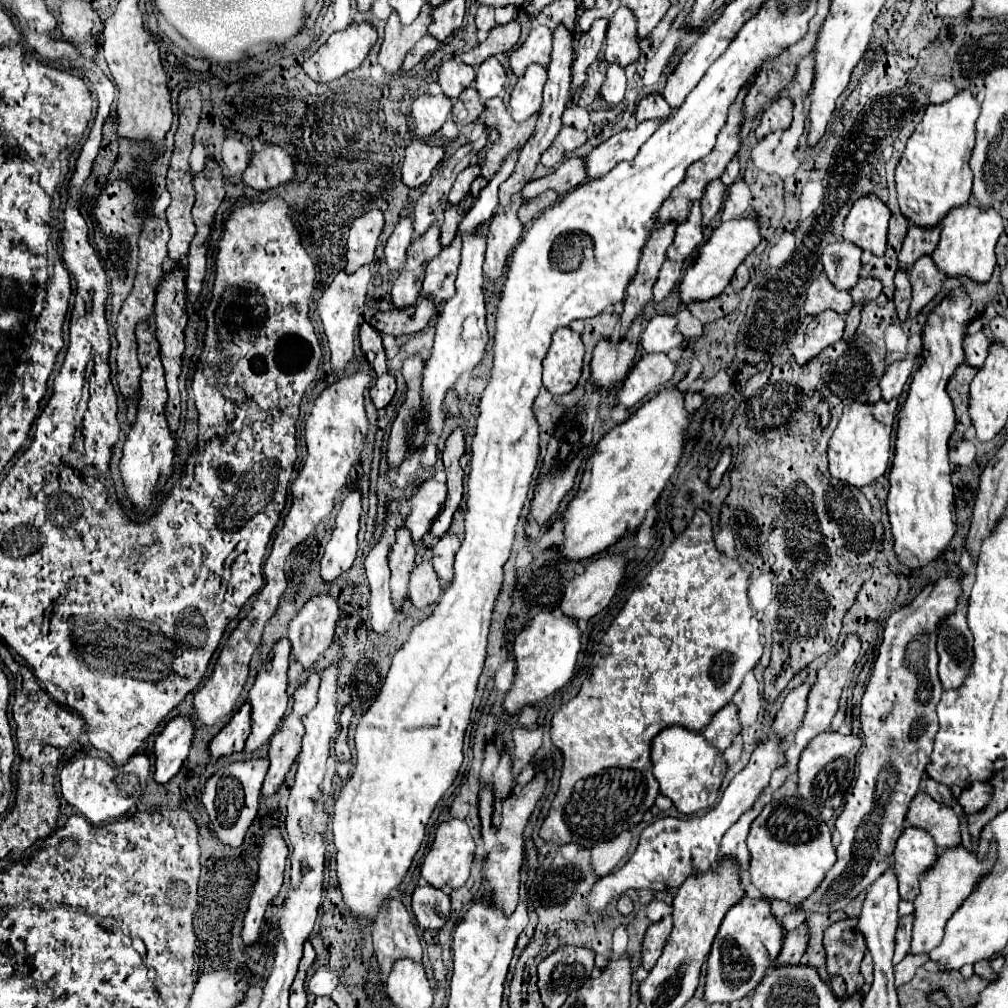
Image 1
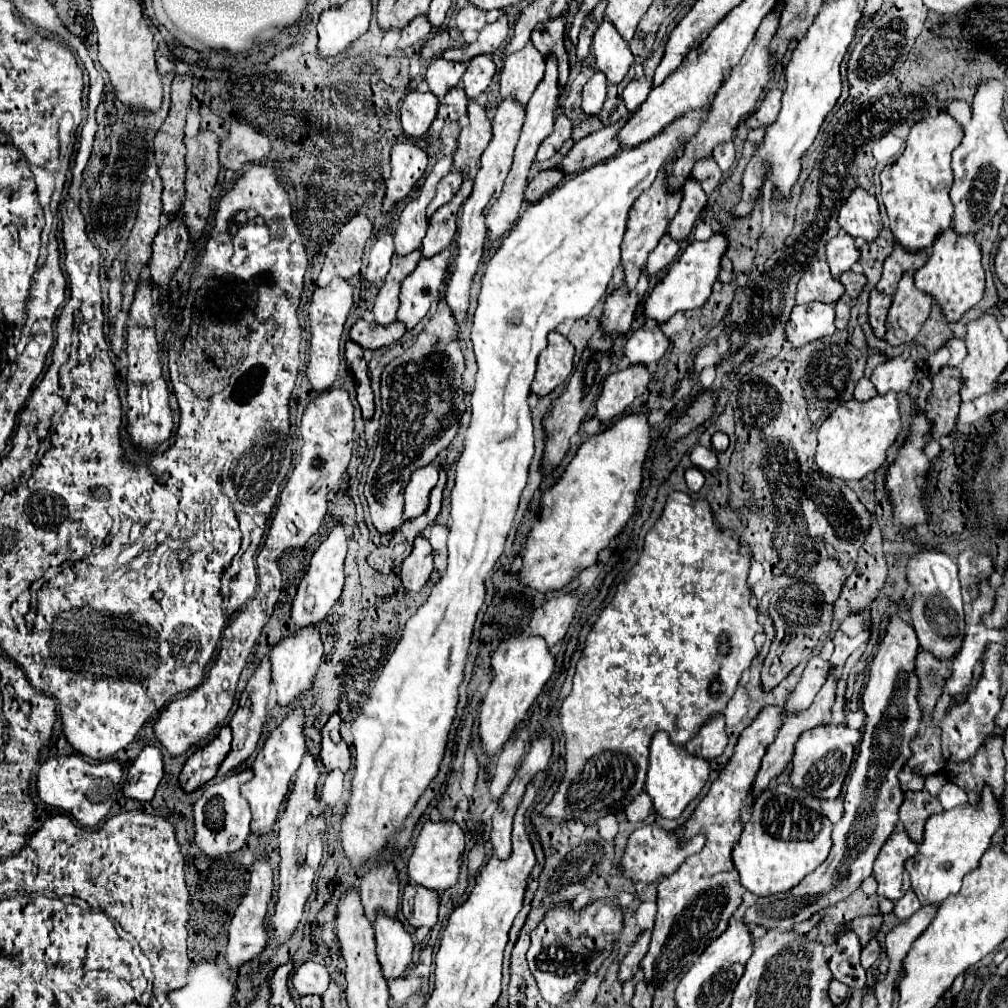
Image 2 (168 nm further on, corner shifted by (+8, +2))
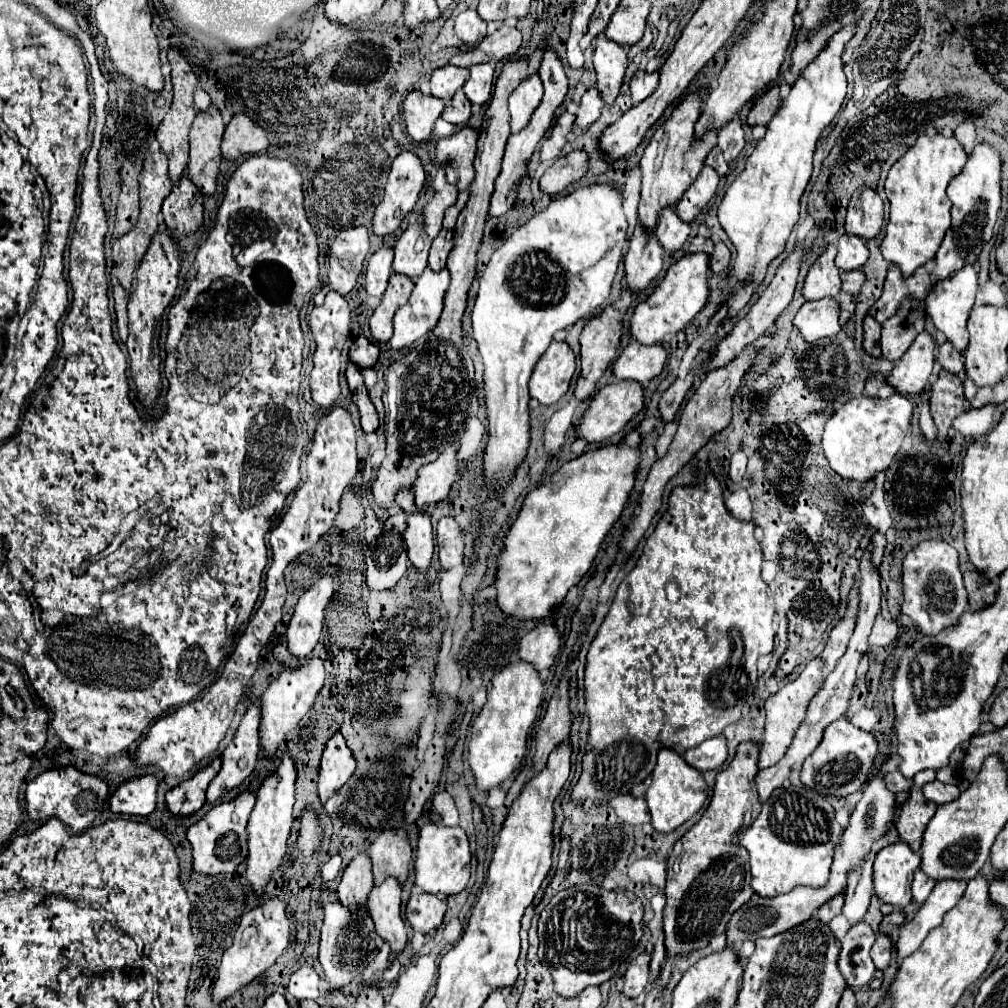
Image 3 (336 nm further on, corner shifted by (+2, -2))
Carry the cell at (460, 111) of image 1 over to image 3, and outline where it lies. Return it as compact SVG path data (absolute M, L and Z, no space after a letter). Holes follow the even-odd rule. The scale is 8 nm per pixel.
M457 91L457 95L453 95L453 99L445 103L445 109L443 109L441 117L447 123L453 123L453 125L465 125L469 121L471 103L469 103L469 99L465 97L463 91Z

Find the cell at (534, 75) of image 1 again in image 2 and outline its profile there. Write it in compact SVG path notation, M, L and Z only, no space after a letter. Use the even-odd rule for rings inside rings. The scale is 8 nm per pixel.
M507 97L507 99L503 99L497 105L495 117L493 117L493 137L491 137L491 143L483 151L481 169L479 169L479 173L475 177L473 193L469 195L469 199L461 207L459 231L457 231L457 267L449 275L449 279L447 279L447 291L445 291L445 299L447 299L447 303L449 303L451 311L453 311L453 317L455 317L455 321L457 321L459 327L467 321L467 315L465 313L469 309L469 287L471 287L471 279L473 279L477 267L479 267L483 245L487 241L485 217L487 217L489 207L499 197L499 191L501 191L503 181L507 177L507 171L511 167L513 149L517 145L517 139L519 139L519 133L521 133L521 127L523 127L523 119L525 119L525 107L521 107L513 97Z

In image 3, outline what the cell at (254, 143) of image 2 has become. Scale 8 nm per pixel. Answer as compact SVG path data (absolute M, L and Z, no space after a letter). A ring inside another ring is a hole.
M233 115L231 123L223 135L223 157L227 161L237 161L241 157L251 157L265 153L269 147L267 133L255 125L247 115Z

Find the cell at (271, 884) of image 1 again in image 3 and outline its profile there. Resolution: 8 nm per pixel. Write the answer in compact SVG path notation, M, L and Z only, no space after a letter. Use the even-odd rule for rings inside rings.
M277 897L265 899L261 905L247 911L241 917L241 923L235 931L233 945L223 953L219 975L217 981L213 983L213 1001L219 1005L237 989L251 983L257 975L261 975L275 963L275 959L285 951L287 945L289 945L289 919L285 915L285 903L281 899Z

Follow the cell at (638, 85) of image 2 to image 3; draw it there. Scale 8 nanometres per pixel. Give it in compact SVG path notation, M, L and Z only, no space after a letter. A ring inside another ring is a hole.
M637 71L635 77L631 79L631 99L633 103L645 101L657 87L659 73L647 73L647 71Z

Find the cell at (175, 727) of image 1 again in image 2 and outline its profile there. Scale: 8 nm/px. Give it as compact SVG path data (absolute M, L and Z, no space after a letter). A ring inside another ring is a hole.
M147 745L135 763L127 769L123 797L135 801L151 801L159 781L163 779L163 759L161 751L153 745Z

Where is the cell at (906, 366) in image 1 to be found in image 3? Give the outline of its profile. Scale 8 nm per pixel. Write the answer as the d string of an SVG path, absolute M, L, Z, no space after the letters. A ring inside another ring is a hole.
M923 331L917 335L907 353L895 363L893 371L885 377L885 383L899 395L919 393L927 387L929 375L935 363L935 341Z

